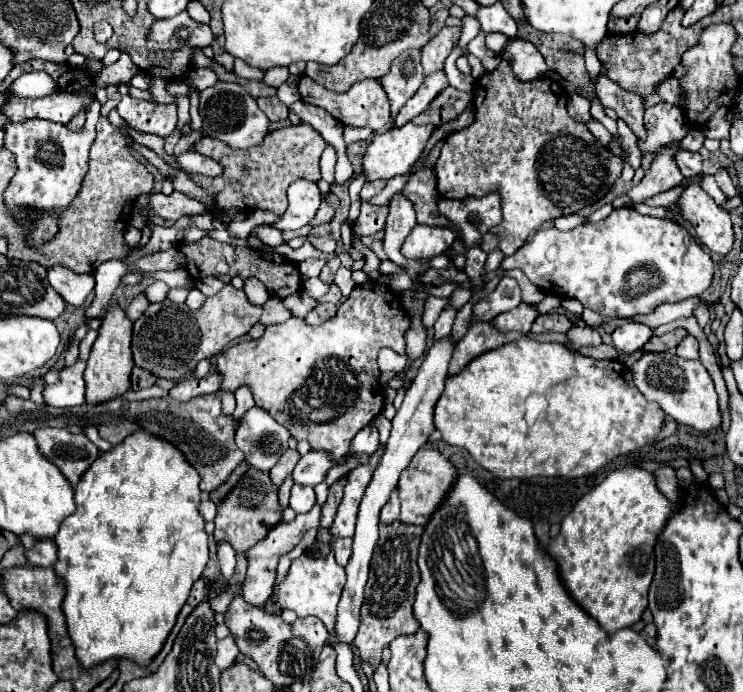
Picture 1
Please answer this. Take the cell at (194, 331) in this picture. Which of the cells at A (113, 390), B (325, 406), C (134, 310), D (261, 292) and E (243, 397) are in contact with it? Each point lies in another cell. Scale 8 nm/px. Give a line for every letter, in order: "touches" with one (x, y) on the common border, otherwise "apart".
A: touches (130, 345)
B: touches (222, 350)
C: touches (142, 314)
D: touches (249, 299)
E: apart

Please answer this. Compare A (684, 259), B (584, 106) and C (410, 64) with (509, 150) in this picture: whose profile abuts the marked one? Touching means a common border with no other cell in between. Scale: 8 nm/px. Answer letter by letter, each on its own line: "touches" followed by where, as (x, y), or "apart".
A: touches (526, 242)
B: touches (570, 115)
C: apart

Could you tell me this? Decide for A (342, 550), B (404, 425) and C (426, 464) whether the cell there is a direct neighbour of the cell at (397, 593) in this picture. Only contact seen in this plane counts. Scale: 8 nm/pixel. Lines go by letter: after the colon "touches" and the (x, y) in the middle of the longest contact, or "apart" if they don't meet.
A: apart
B: touches (367, 581)
C: touches (409, 523)

